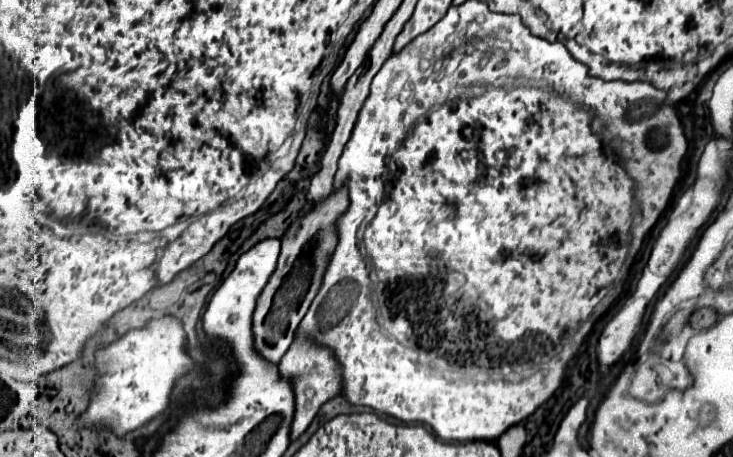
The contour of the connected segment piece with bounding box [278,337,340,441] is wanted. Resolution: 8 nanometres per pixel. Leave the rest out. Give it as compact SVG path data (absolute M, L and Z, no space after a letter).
M302 337L290 345L288 353L282 357L278 365L278 371L282 379L288 377L288 383L292 383L292 391L296 391L296 415L292 419L292 433L290 433L290 441L296 441L308 429L318 409L328 399L340 395L340 367L330 349L316 347Z

